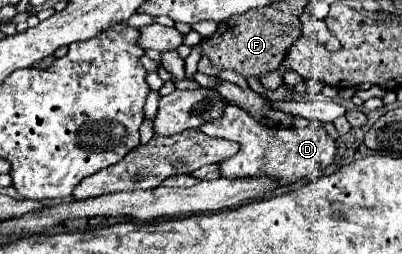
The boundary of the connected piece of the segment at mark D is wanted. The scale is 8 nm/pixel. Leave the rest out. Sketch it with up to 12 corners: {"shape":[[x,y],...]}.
{"shape":[[237,106],[199,128],[239,142],[221,176],[295,182],[329,166],[323,122],[269,128]]}

